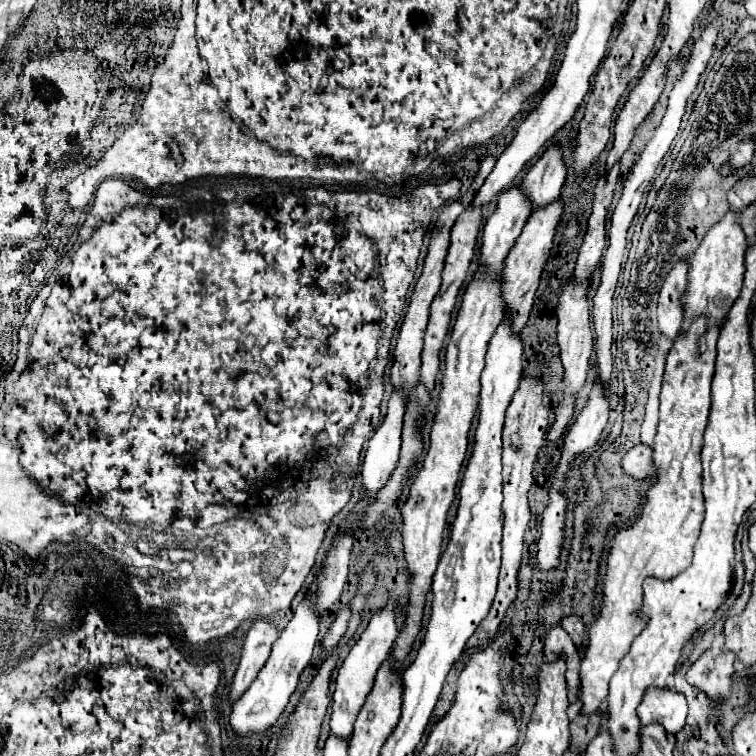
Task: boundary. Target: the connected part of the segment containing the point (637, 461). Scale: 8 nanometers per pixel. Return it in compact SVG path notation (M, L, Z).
M638 444L626 452L626 456L620 460L622 470L632 478L650 478L654 476L654 464L652 464L652 448L646 444Z

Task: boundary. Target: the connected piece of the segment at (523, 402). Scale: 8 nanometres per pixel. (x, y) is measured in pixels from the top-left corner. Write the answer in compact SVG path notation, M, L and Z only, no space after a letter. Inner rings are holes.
M522 378L520 388L514 392L514 398L506 410L506 422L502 432L502 466L504 466L504 538L502 538L502 566L500 566L500 582L498 592L494 598L494 604L490 608L490 614L482 620L482 624L476 628L472 638L468 640L466 648L486 648L498 634L498 628L504 620L506 610L516 602L518 592L518 570L522 562L522 544L524 544L524 532L530 520L530 508L528 508L528 490L532 486L532 468L538 450L544 446L544 436L550 424L550 412L544 406L544 384L538 378Z

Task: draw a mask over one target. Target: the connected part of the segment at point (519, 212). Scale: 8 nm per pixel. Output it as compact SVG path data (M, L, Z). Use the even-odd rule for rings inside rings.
M516 184L498 196L496 210L486 220L482 230L480 266L486 266L494 272L500 272L504 268L504 260L520 236L530 210L532 204L522 192L522 184Z

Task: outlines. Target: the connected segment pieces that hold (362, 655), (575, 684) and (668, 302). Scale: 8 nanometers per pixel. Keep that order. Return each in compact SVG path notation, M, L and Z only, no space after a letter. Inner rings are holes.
M396 598L388 600L388 604L370 618L366 630L360 634L360 638L356 640L356 644L352 646L352 650L348 652L348 656L344 658L344 662L338 670L336 690L334 690L334 696L332 696L332 718L330 718L330 730L338 738L348 740L352 736L356 716L358 716L362 704L366 702L366 696L372 690L376 672L382 666L382 662L388 658L390 648L392 648L392 644L398 636L398 626L396 626L396 620L394 620L396 604L398 604Z
M556 624L548 630L546 640L544 640L544 656L552 662L556 660L560 654L566 654L566 682L568 682L568 698L570 702L578 700L578 688L580 688L580 678L578 678L578 670L580 670L580 656L576 652L576 646L572 642L572 638L568 636L568 632Z
M680 260L678 264L674 264L658 296L658 326L660 326L660 332L664 332L670 338L676 338L682 328L680 298L686 288L686 272L688 272L686 260Z

